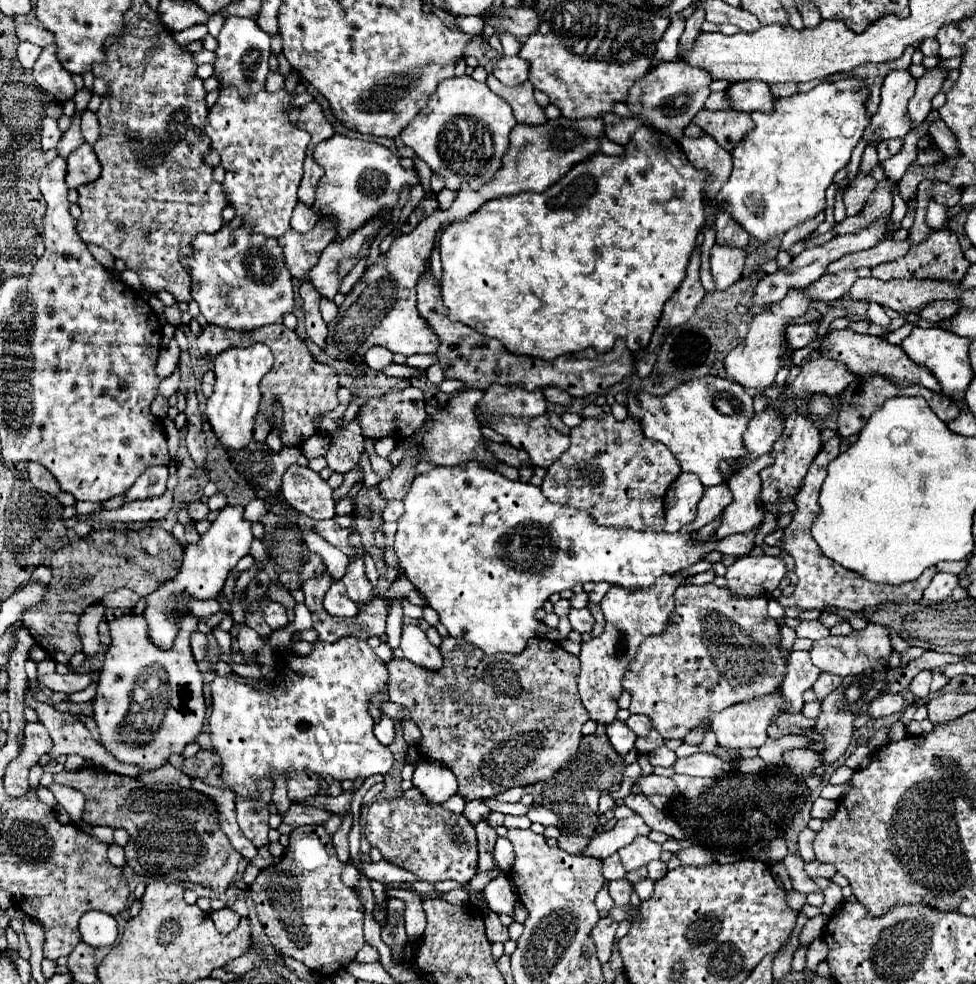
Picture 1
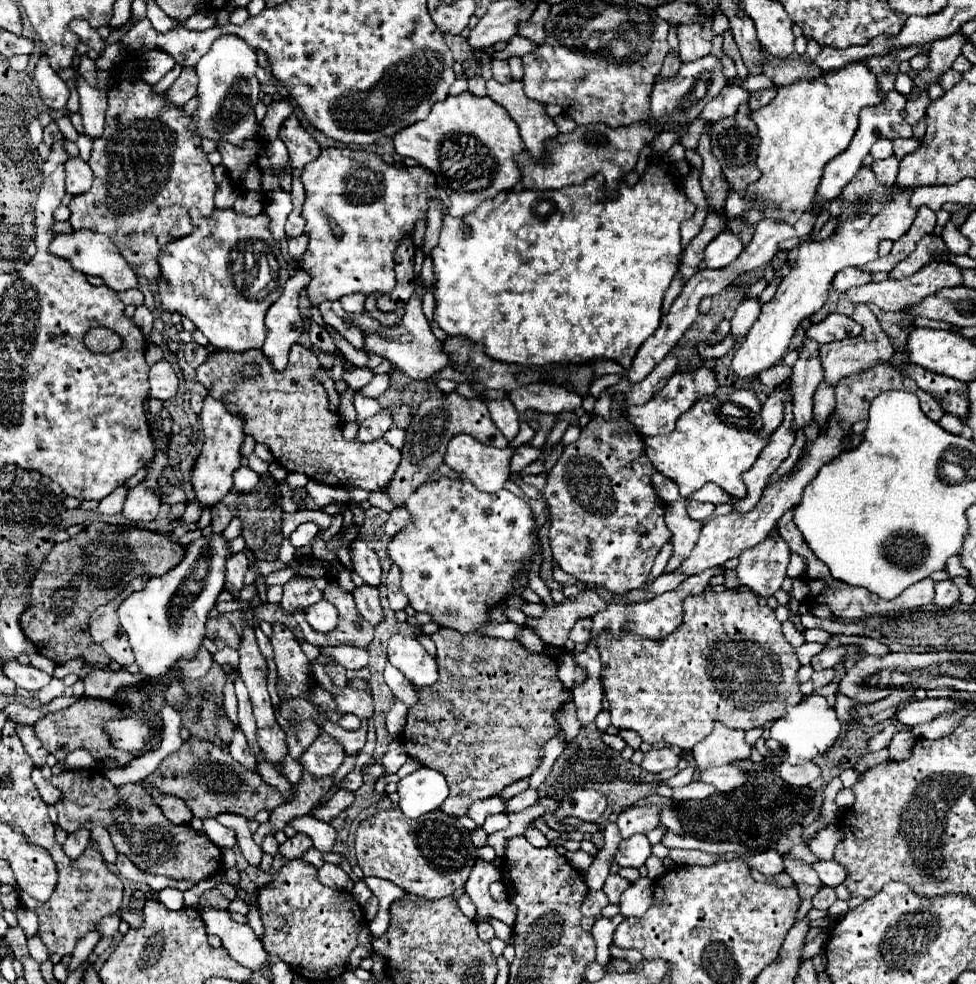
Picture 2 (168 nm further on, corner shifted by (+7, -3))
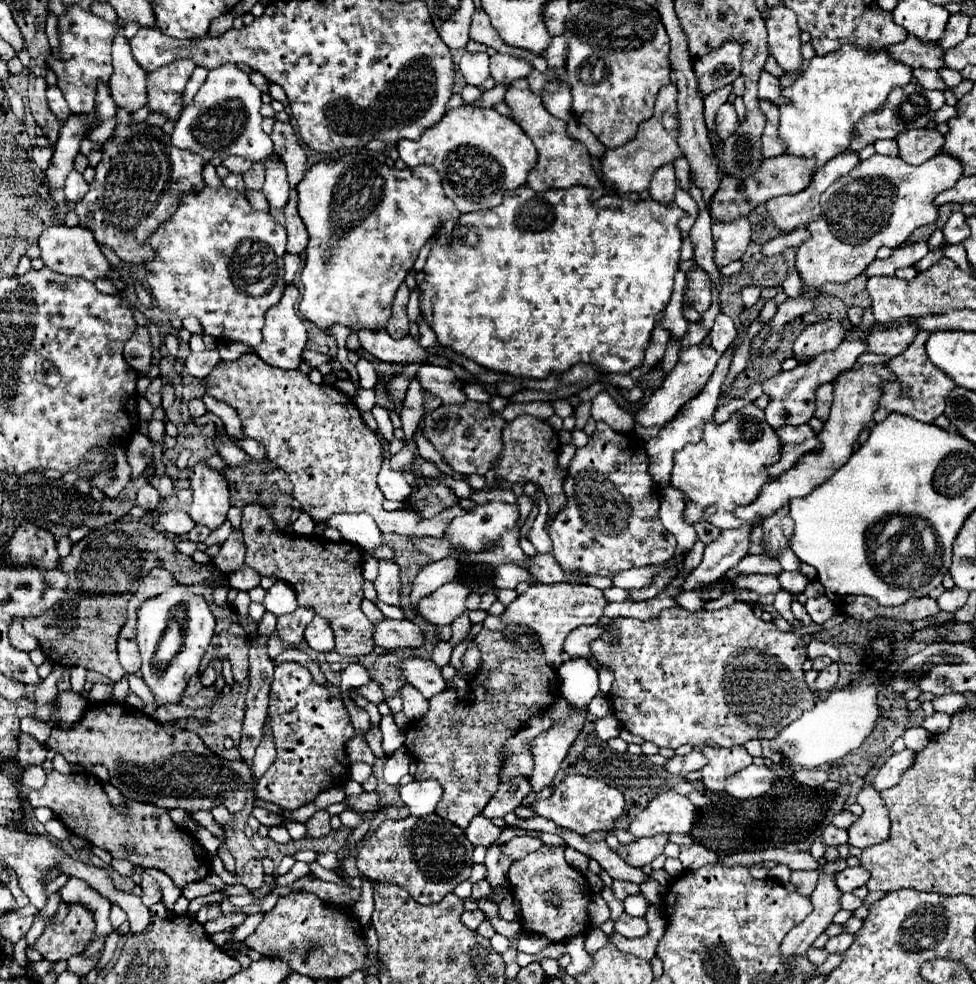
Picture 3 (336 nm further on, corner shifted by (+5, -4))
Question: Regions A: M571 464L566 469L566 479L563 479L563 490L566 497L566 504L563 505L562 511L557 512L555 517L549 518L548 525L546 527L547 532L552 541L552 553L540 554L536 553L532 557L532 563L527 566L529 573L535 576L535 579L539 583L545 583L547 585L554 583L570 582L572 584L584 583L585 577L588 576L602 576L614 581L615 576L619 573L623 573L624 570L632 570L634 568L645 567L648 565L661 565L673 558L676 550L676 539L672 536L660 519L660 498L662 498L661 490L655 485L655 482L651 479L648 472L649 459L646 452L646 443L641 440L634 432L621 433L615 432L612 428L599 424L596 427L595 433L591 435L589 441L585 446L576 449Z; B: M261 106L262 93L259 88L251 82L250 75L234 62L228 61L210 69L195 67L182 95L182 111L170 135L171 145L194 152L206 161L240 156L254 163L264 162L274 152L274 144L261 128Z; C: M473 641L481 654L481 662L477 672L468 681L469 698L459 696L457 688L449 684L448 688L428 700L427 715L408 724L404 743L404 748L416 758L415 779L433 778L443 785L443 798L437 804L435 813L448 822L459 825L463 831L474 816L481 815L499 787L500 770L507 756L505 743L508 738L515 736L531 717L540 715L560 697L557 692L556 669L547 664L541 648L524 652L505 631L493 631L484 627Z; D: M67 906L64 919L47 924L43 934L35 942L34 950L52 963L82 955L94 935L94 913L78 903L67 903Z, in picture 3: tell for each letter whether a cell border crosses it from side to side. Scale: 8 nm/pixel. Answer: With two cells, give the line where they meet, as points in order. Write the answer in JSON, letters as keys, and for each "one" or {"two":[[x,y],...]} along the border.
{"A":{"two":[[552,553],[559,567],[569,577],[570,581]]},"B":{"two":[[208,69],[203,83],[191,101],[182,107]]},"C":"one","D":"one"}

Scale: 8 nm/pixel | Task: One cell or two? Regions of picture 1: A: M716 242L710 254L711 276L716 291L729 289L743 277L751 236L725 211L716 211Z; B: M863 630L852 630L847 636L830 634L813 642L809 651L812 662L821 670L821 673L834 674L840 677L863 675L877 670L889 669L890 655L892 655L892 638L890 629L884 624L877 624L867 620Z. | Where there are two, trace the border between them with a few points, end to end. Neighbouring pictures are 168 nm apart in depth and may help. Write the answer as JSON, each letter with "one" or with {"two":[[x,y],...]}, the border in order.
{"A":{"two":[[715,245],[723,244],[744,250]]},"B":"one"}

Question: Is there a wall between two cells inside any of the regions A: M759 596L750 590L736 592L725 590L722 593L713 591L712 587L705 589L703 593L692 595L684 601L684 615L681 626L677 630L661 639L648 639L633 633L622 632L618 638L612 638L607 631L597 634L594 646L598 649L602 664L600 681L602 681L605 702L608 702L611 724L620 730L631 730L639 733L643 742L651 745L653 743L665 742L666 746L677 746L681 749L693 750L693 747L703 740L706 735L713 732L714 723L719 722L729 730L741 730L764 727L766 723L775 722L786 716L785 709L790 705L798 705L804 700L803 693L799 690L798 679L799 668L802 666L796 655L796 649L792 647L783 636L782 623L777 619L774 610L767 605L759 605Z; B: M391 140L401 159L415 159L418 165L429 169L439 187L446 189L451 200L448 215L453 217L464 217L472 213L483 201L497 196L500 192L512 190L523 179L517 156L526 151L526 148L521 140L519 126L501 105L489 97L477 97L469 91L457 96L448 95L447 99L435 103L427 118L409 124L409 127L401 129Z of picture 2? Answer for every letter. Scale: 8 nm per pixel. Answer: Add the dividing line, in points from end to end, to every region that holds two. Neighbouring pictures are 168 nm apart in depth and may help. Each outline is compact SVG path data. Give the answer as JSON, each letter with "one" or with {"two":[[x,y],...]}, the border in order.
{"A":"one","B":"one"}

